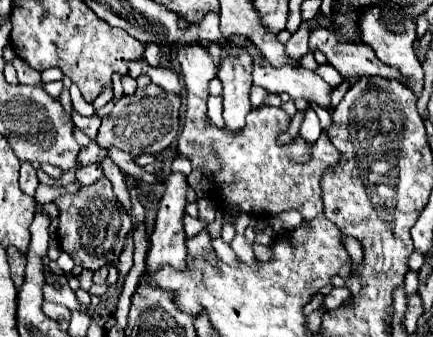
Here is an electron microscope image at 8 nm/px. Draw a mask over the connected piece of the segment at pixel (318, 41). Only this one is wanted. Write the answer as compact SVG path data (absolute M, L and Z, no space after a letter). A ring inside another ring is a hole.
M316 28L310 32L310 40L308 40L310 52L320 50L328 64L334 66L344 78L356 78L356 76L384 76L384 78L394 78L400 80L400 76L396 76L394 68L388 68L386 64L380 64L380 60L376 60L376 54L372 52L372 48L368 48L368 44L342 44L336 42L336 32L332 32L332 28Z

